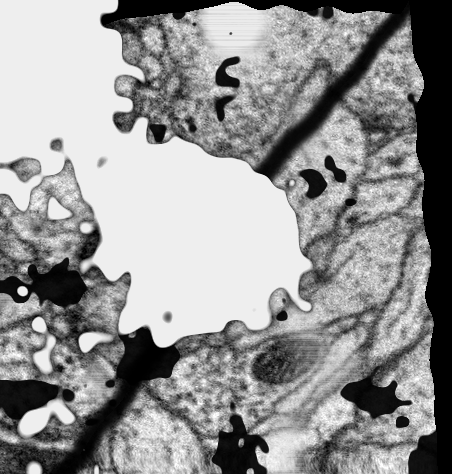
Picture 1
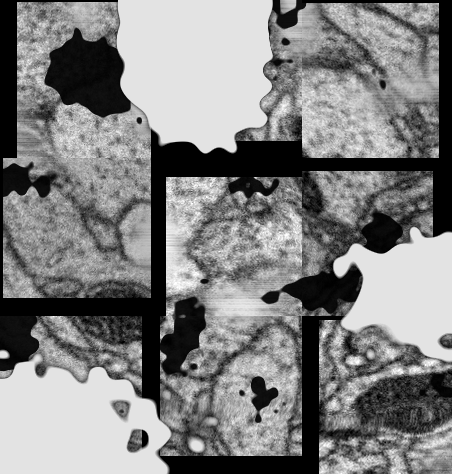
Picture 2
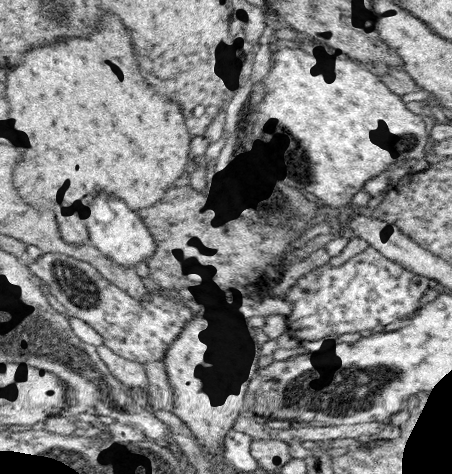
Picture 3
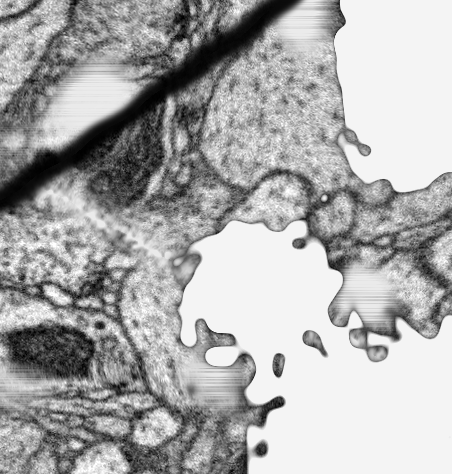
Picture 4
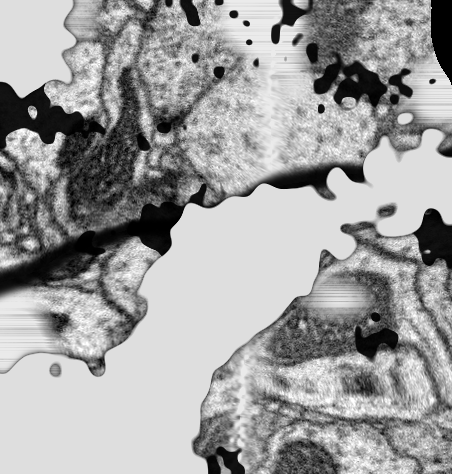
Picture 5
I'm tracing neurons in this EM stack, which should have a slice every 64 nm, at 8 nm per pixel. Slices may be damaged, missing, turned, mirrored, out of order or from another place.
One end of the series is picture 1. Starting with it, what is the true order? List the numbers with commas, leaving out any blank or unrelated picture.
1, 2, 3, 4, 5

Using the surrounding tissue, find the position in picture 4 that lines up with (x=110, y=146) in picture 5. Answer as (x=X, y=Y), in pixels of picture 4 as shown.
(x=125, y=159)

